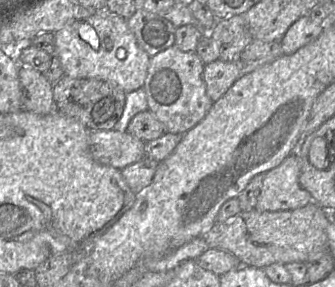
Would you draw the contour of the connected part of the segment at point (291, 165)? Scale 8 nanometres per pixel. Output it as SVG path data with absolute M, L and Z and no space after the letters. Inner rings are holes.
M295 153L264 174L255 209L280 211L302 208L312 202L308 191L299 184L299 160Z

